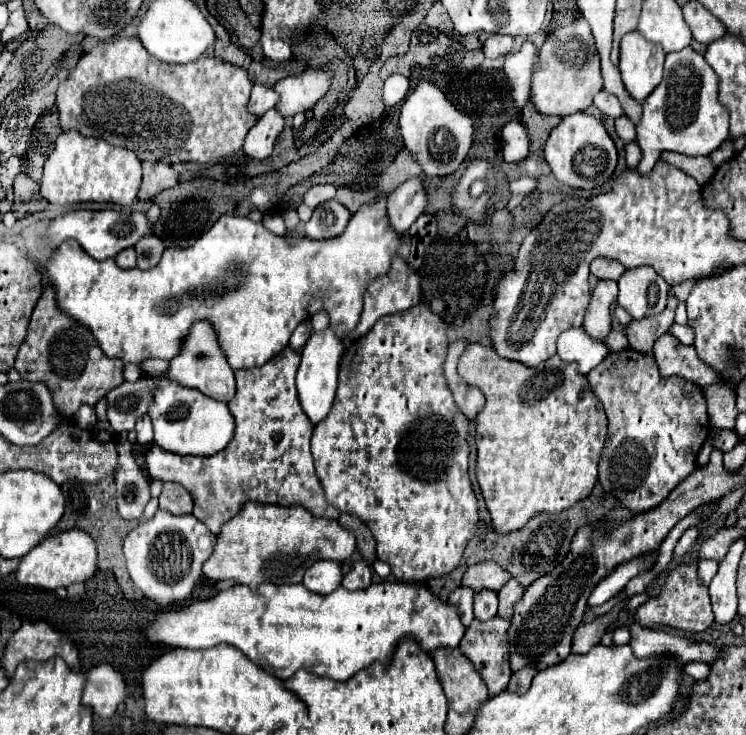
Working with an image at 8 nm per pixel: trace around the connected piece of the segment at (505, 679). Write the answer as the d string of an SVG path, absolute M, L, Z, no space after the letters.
M493 618L487 622L481 620L473 620L473 624L467 628L459 650L473 662L475 670L481 674L481 678L487 684L489 696L495 696L499 692L503 692L509 684L511 678L511 668L509 668L509 642L507 642L507 628L509 628L509 620L501 620L501 618Z

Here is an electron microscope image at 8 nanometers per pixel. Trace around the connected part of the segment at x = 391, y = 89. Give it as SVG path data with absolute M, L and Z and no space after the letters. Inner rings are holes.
M393 74L385 80L383 104L387 108L393 108L395 104L399 104L407 94L409 94L409 78L405 78L401 74Z

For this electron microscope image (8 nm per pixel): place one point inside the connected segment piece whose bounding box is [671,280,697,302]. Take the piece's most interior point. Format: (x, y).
(680, 291)

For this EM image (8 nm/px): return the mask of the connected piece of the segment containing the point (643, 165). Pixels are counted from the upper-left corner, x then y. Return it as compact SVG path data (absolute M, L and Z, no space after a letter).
M687 46L667 54L663 82L643 102L643 114L639 124L635 124L637 142L643 152L637 166L641 174L651 172L665 150L685 156L709 156L729 138L729 112L719 102L717 92L719 78L699 52Z

